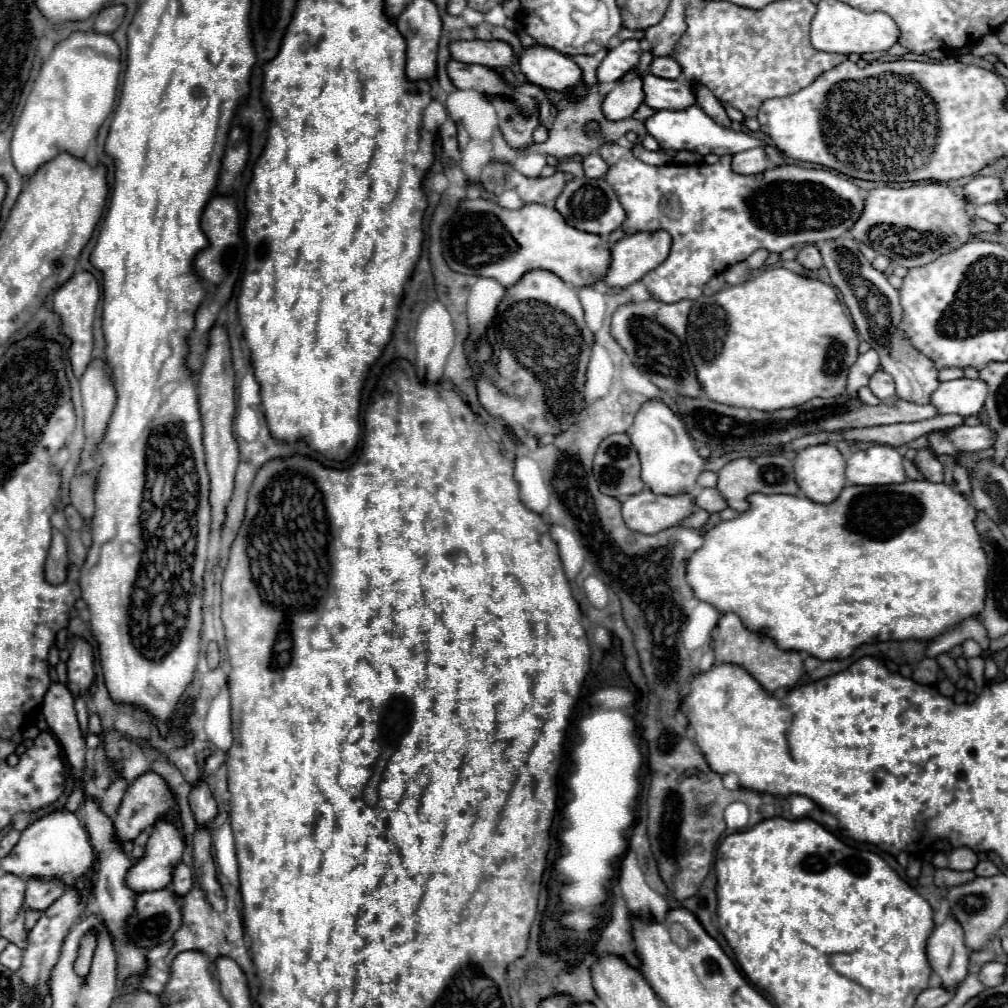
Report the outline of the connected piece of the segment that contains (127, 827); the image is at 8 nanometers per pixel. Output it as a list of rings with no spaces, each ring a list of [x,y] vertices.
[[[147,771],[143,773],[141,777],[137,777],[131,787],[127,789],[125,797],[123,797],[123,803],[117,811],[117,817],[113,817],[113,827],[115,827],[115,837],[119,839],[119,843],[125,843],[125,841],[133,841],[143,829],[147,827],[153,827],[159,819],[165,819],[165,821],[177,821],[179,817],[179,811],[175,809],[175,801],[169,801],[169,795],[171,795],[171,789],[167,785],[167,781],[153,773],[153,771]]]

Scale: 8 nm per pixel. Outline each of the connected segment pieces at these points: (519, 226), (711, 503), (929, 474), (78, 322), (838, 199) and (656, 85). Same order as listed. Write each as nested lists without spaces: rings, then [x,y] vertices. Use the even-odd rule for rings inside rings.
[[[463,199],[459,201],[457,211],[453,217],[443,225],[441,229],[443,237],[443,259],[449,265],[449,269],[463,273],[463,275],[477,275],[477,277],[491,277],[499,281],[503,287],[515,285],[527,271],[533,269],[545,269],[555,273],[561,281],[565,281],[571,287],[583,287],[593,285],[595,281],[601,281],[609,267],[609,249],[607,243],[593,233],[579,231],[563,221],[559,211],[547,205],[527,203],[521,209],[505,209],[499,207],[491,199]]]
[[[699,489],[695,495],[695,505],[709,511],[709,513],[717,513],[727,507],[725,499],[719,495],[717,489]]]
[[[919,451],[919,457],[917,457],[917,469],[919,469],[919,473],[921,473],[926,480],[934,483],[943,482],[943,466],[935,459],[935,455],[925,453],[925,451]]]
[[[77,271],[63,287],[59,287],[55,293],[53,293],[53,299],[51,299],[51,307],[53,307],[53,313],[59,317],[61,321],[61,333],[65,337],[69,337],[71,341],[71,347],[69,347],[69,353],[71,353],[71,367],[73,367],[73,375],[77,379],[81,379],[83,371],[87,369],[89,361],[91,361],[91,351],[93,351],[93,317],[95,317],[95,309],[97,309],[97,303],[99,303],[99,285],[97,285],[97,279],[87,273],[87,271]]]
[[[609,141],[599,147],[599,155],[607,161],[607,183],[611,183],[613,191],[619,195],[619,203],[623,205],[627,217],[623,221],[623,233],[633,235],[639,231],[667,231],[673,239],[669,257],[653,271],[649,271],[641,281],[647,289],[663,303],[677,303],[681,299],[699,299],[703,293],[703,285],[729,265],[745,261],[753,251],[767,249],[773,253],[783,253],[785,249],[819,243],[827,239],[841,237],[853,223],[859,219],[863,211],[865,193],[847,181],[845,177],[825,171],[825,169],[807,169],[799,165],[783,165],[769,167],[759,175],[739,175],[731,169],[731,157],[721,157],[715,165],[661,165],[651,167],[639,161],[627,145]]]
[[[651,73],[643,75],[643,93],[645,93],[645,105],[653,109],[687,109],[695,105],[695,95],[691,85],[685,79],[661,79]]]

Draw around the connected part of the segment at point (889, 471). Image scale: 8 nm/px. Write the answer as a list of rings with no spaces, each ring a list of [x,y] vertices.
[[[871,445],[847,459],[847,479],[853,485],[905,483],[903,457],[889,445]]]

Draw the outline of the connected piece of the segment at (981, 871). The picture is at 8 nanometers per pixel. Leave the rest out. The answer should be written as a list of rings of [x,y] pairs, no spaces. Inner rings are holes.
[[[985,859],[985,861],[979,861],[973,871],[975,871],[977,877],[991,877],[991,875],[997,875],[997,873],[999,873],[997,867],[995,867],[995,863],[991,863],[991,861],[987,861],[987,859]]]

